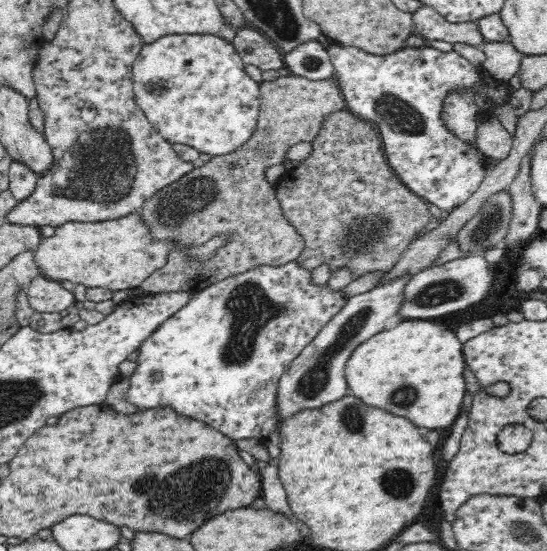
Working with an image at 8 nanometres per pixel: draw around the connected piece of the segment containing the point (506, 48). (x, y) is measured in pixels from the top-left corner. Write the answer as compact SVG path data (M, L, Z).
M510 42L482 43L478 46L486 55L482 63L482 73L488 79L496 79L500 83L507 83L518 75L523 55L521 55Z

